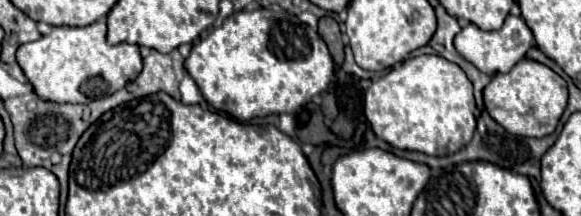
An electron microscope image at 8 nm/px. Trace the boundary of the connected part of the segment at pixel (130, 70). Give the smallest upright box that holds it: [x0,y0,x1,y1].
[16,20,142,104]

